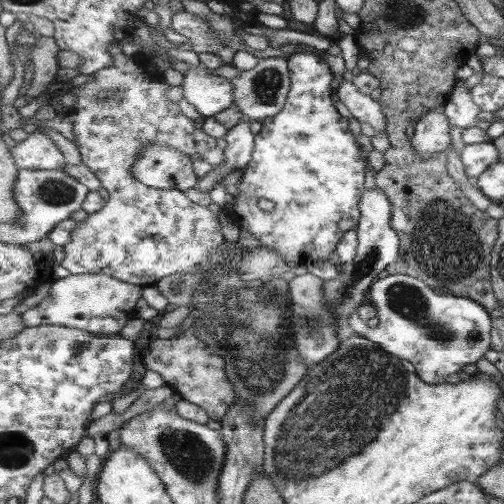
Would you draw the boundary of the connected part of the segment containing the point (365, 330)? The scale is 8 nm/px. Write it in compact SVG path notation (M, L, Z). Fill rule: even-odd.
M405 274L388 275L378 279L371 286L370 297L379 322L370 328L360 318L358 312L353 312L346 320L350 333L371 340L372 344L377 344L379 349L389 352L397 358L397 361L403 358L408 360L415 366L417 374L429 384L447 383L445 378L449 374L463 370L467 364L479 362L479 358L485 358L487 352L492 350L492 318L490 312L479 304L479 301L464 296L439 294L425 281Z

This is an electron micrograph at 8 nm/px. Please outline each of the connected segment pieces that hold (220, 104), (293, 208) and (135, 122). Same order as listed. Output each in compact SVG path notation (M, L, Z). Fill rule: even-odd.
M190 67L183 76L183 96L203 116L214 117L235 104L231 79L207 73L207 67Z
M299 52L288 58L288 65L291 71L292 89L289 93L287 104L279 114L266 118L261 122L261 131L256 133L256 147L253 160L245 167L245 171L241 175L240 183L236 185L239 187L240 193L237 197L234 197L232 210L235 222L240 226L241 230L253 234L261 246L265 246L267 249L275 252L281 261L291 264L296 269L301 269L301 266L305 265L309 267L313 262L325 262L325 260L329 260L329 256L333 255L333 252L336 252L339 244L342 243L345 233L358 229L358 224L362 218L359 205L361 205L363 195L366 193L365 176L367 176L367 161L366 155L358 143L358 138L351 133L349 120L339 114L339 110L337 110L337 106L333 102L333 88L331 88L331 84L333 84L333 72L331 72L329 64L323 58L316 55L315 52ZM259 199L272 201L274 211L263 212L259 208Z
M118 41L110 46L110 55L114 60L107 68L94 73L94 77L74 92L75 103L68 111L72 120L74 141L79 147L81 162L99 177L102 187L109 194L109 200L103 211L89 215L71 234L69 244L64 247L65 258L62 266L70 275L103 274L117 280L129 282L145 288L155 286L163 278L175 274L193 274L203 265L209 264L213 252L227 241L222 232L220 220L211 206L197 206L181 190L168 189L161 192L151 188L135 178L133 169L136 160L148 144L167 144L171 148L185 152L192 160L196 156L205 156L211 148L217 146L217 140L203 127L197 128L195 121L181 112L179 103L167 98L169 84L161 78L161 72L153 72L141 54L127 55Z

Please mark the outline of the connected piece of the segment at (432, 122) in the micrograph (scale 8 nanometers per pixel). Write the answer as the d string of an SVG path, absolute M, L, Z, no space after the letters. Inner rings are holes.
M446 105L432 108L425 113L418 120L412 137L416 151L424 159L430 159L440 152L445 153L453 144L451 125L452 122L446 113Z

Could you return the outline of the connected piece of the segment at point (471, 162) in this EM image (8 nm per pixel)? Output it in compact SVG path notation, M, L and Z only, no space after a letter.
M486 140L465 145L460 156L466 166L467 174L476 181L499 160L501 154L491 140Z

